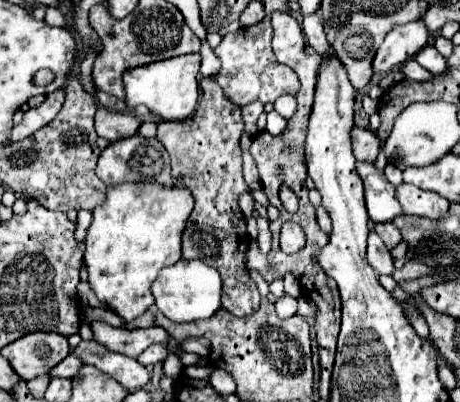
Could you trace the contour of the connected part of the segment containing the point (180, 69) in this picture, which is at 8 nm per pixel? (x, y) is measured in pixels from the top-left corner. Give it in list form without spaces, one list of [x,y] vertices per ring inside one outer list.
[[[185,54],[185,56],[151,62],[145,66],[125,70],[123,86],[125,86],[127,108],[133,110],[135,106],[143,104],[151,110],[151,114],[155,114],[159,120],[167,120],[167,122],[189,118],[193,114],[193,110],[197,108],[197,100],[199,100],[199,82],[197,82],[199,66],[201,66],[199,54]]]

